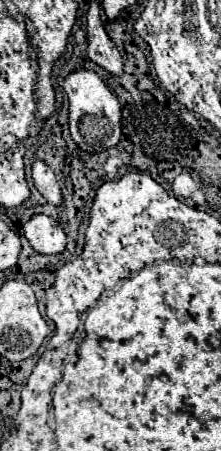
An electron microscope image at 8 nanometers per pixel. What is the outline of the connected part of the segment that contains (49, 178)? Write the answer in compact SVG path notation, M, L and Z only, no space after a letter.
M35 161L33 183L35 183L37 191L47 199L47 203L51 203L55 207L61 205L61 189L59 189L59 183L55 179L55 173L51 171L51 167L47 163Z

